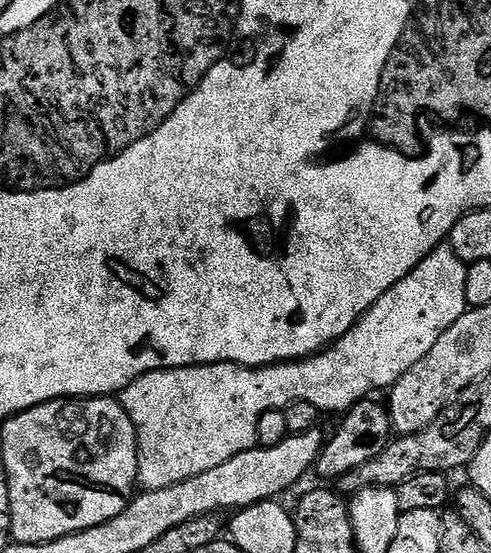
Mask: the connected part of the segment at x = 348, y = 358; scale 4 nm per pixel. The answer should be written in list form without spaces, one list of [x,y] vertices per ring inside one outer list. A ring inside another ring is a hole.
[[[451,244],[439,245],[430,255],[426,255],[426,259],[422,259],[422,263],[418,263],[418,267],[414,267],[414,271],[410,271],[410,275],[406,275],[406,279],[402,279],[402,283],[390,287],[390,291],[386,291],[386,295],[382,295],[382,299],[378,299],[378,303],[374,303],[374,307],[370,307],[370,311],[364,313],[360,322],[350,331],[346,331],[346,335],[339,337],[323,353],[306,357],[302,361],[282,361],[275,365],[261,365],[258,369],[249,369],[247,365],[231,365],[225,361],[220,361],[217,365],[187,365],[181,369],[155,369],[152,373],[142,375],[134,383],[130,383],[122,394],[124,410],[126,415],[130,415],[130,423],[134,423],[134,431],[136,432],[136,450],[138,451],[138,475],[136,479],[139,488],[147,491],[174,487],[186,479],[194,479],[198,475],[203,475],[205,471],[212,470],[213,467],[227,463],[230,459],[234,459],[234,455],[242,455],[242,451],[257,448],[258,419],[262,419],[262,415],[266,415],[266,411],[271,409],[285,410],[289,405],[301,401],[318,407],[321,414],[337,413],[337,415],[343,415],[360,401],[376,395],[379,389],[384,389],[383,391],[391,390],[396,380],[402,375],[406,375],[406,371],[410,371],[410,367],[414,367],[414,363],[418,363],[418,359],[422,359],[426,355],[426,351],[430,351],[430,347],[434,347],[434,343],[438,343],[442,331],[451,327],[469,308],[466,303],[467,270],[468,265],[462,259],[458,259],[458,255],[454,255]]]

